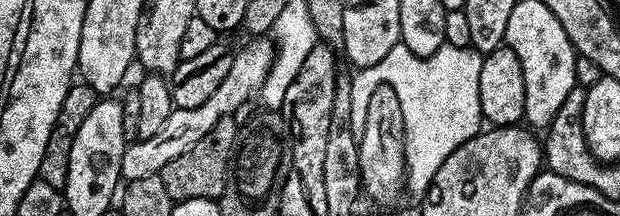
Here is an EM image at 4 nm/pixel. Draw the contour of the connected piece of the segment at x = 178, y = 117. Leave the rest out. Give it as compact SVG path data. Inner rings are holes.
M269 39L246 41L246 45L241 50L238 48L234 52L231 71L227 71L227 79L223 79L219 91L215 91L215 95L211 95L207 103L194 109L174 108L167 123L163 123L163 127L159 127L159 132L151 135L151 139L137 139L126 144L121 164L121 176L126 182L160 173L163 167L167 167L167 163L171 163L171 159L176 159L178 155L183 155L183 151L195 147L195 143L199 143L199 139L203 139L203 135L207 135L207 131L211 131L211 127L215 127L219 119L233 115L238 110L244 110L248 106L248 101L252 97L254 100L260 94L264 81L272 69L274 42Z

